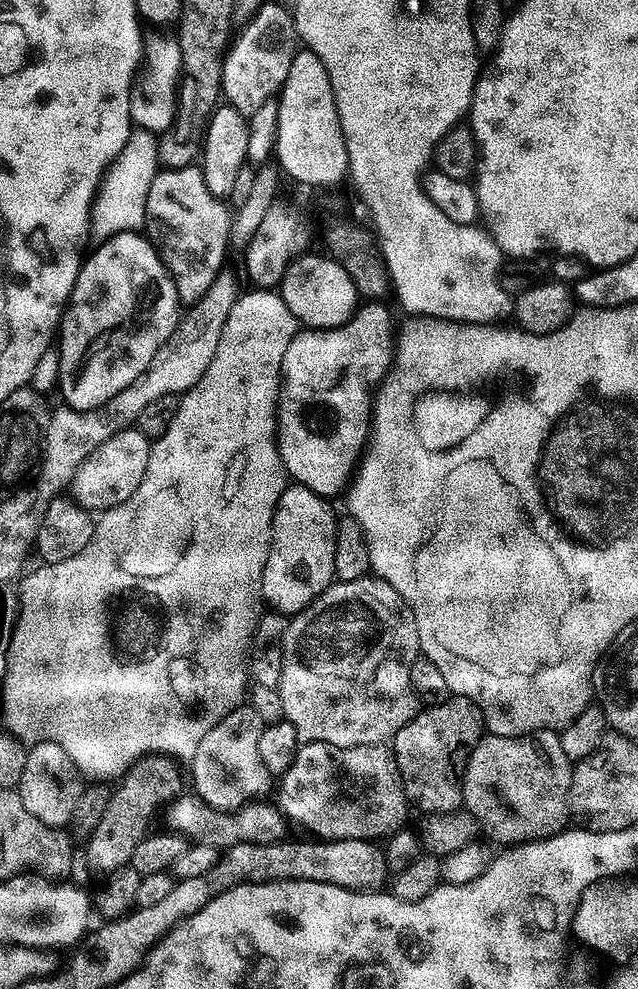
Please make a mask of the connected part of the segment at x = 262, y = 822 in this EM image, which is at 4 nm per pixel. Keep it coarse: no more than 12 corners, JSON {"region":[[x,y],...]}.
{"region":[[190,794],[167,827],[221,849],[285,839],[279,807],[254,802],[236,815]]}

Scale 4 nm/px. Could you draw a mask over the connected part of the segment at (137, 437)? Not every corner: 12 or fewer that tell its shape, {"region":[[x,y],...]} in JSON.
{"region":[[136,426],[106,438],[71,495],[93,514],[126,502],[150,462]]}

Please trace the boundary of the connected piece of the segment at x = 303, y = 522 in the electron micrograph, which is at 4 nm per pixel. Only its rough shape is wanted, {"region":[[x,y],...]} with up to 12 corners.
{"region":[[289,483],[262,574],[291,618],[334,582],[337,513]]}

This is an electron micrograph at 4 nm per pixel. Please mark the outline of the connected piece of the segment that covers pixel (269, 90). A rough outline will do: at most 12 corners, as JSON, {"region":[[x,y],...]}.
{"region":[[257,8],[224,57],[222,96],[247,118],[286,82],[293,13]]}

